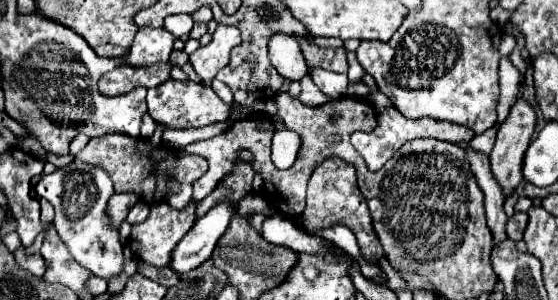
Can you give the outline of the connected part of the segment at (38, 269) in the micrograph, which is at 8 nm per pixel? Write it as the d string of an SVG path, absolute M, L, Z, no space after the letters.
M18 247L16 249L16 261L30 273L34 273L36 277L42 277L44 275L44 259L40 253L34 253L34 255L28 255L24 247Z

